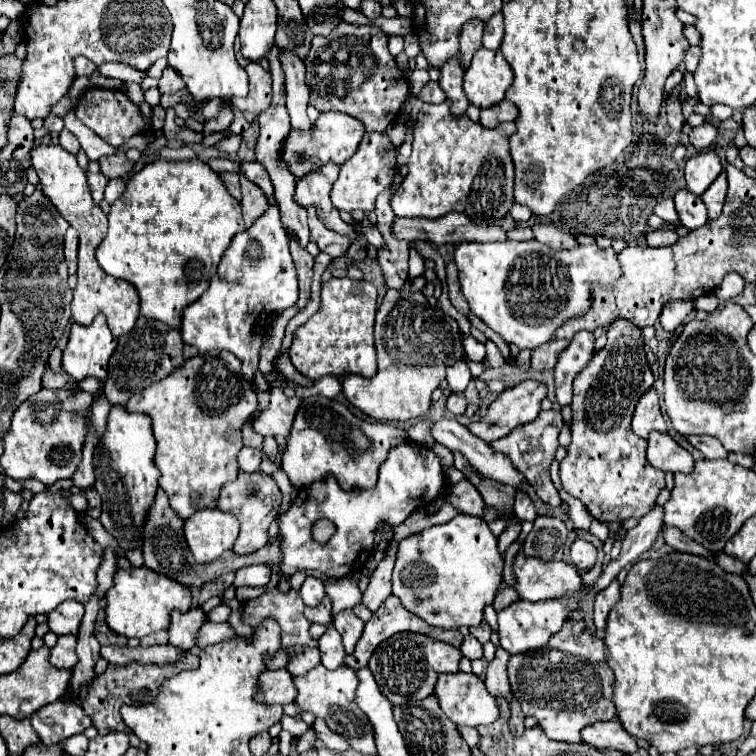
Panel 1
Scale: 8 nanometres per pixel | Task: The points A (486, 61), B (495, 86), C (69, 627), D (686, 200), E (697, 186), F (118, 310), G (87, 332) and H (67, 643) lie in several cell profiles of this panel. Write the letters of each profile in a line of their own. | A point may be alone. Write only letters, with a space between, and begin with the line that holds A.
A B
C
D
E
F
G
H

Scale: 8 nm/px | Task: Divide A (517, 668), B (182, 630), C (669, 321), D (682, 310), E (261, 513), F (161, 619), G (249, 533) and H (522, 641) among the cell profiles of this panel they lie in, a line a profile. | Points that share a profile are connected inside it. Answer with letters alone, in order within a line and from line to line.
A
B
C D
E G
F
H

